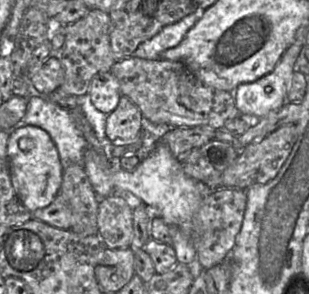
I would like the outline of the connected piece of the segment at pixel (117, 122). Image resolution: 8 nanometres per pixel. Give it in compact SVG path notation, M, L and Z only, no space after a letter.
M122 95L116 109L107 116L106 136L113 144L130 144L142 137L144 117L128 97Z

